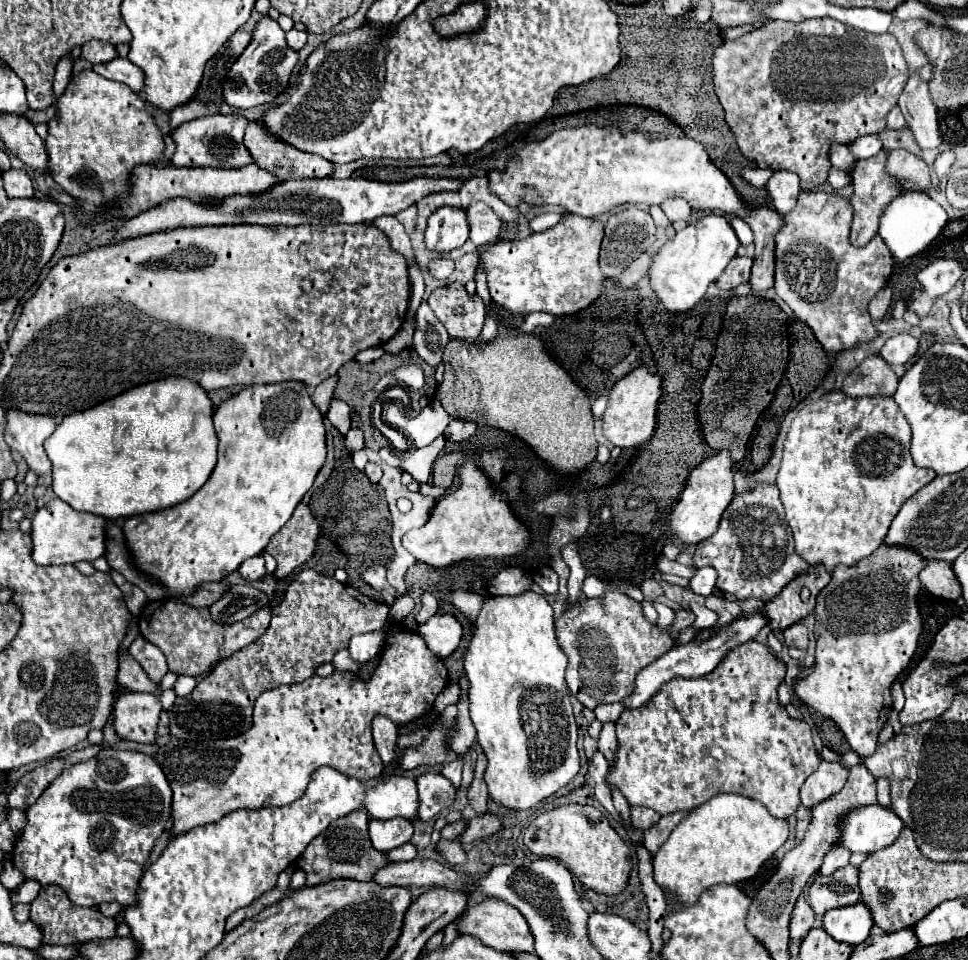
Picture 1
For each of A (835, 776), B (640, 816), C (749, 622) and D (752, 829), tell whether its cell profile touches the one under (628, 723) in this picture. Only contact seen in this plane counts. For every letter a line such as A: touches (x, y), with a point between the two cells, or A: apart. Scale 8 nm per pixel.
A: touches (805, 779)
B: touches (647, 807)
C: touches (689, 678)
D: touches (740, 795)

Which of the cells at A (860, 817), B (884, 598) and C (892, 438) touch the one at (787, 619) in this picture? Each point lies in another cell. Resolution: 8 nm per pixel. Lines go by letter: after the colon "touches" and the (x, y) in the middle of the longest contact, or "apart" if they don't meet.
A: apart
B: touches (819, 593)
C: touches (822, 565)

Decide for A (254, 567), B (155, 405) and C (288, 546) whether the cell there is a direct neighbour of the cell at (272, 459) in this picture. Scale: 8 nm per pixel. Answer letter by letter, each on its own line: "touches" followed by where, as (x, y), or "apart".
A: touches (247, 559)
B: touches (197, 489)
C: touches (282, 526)

